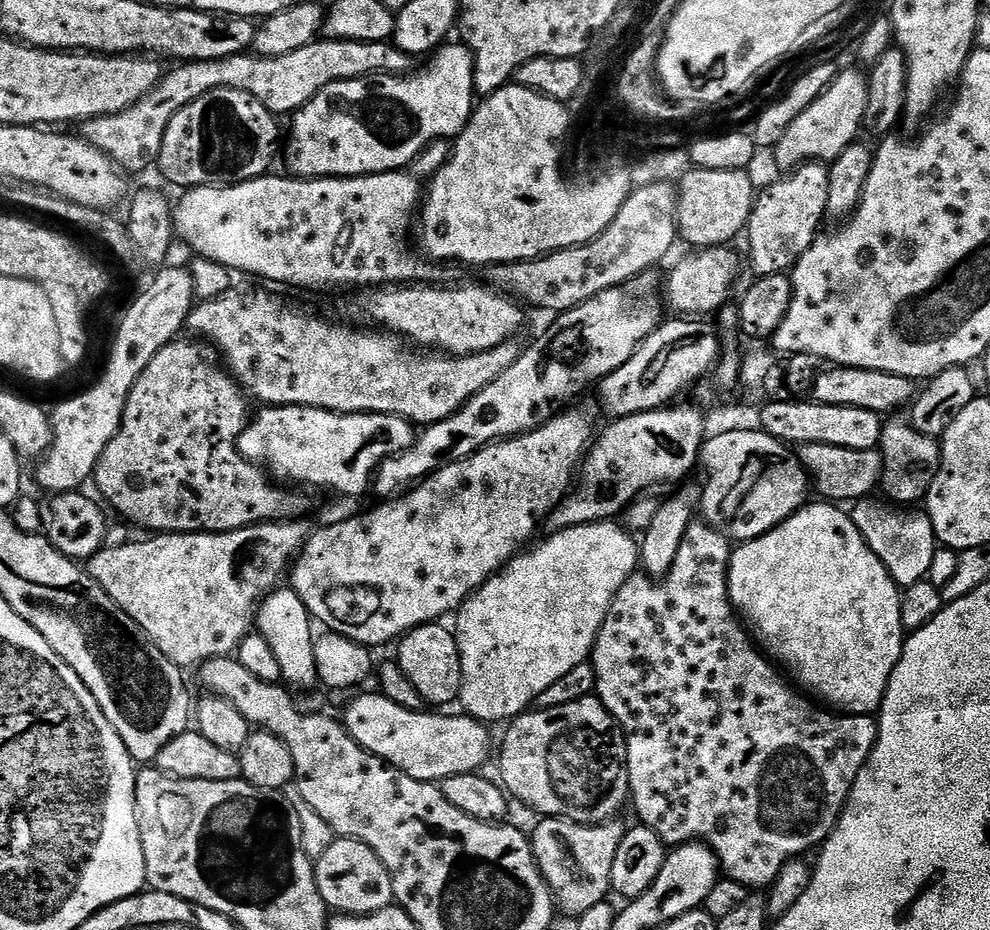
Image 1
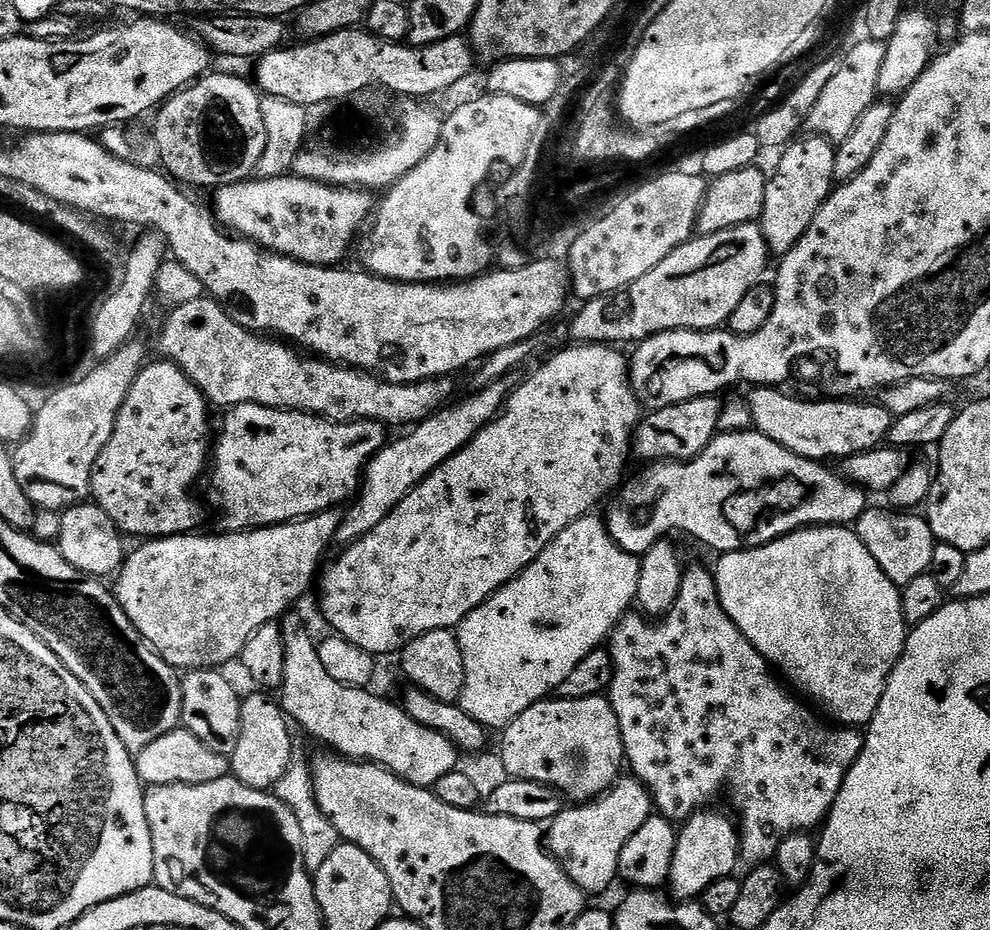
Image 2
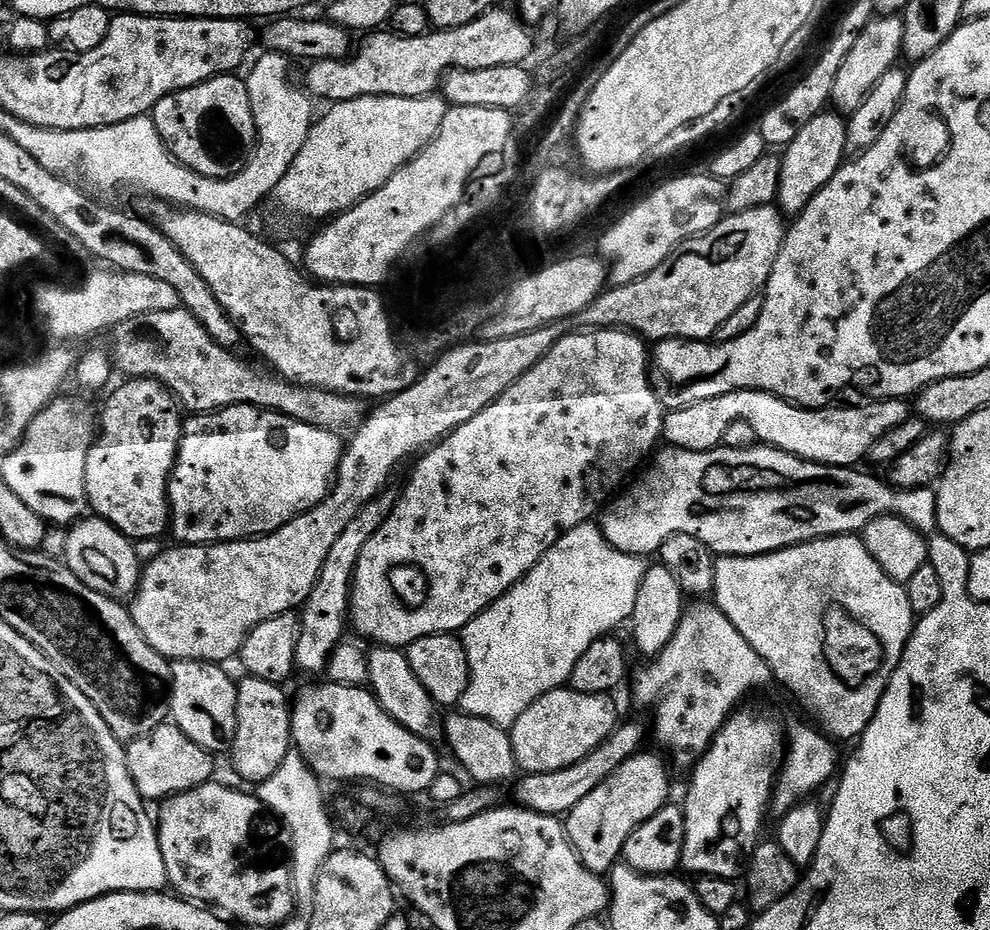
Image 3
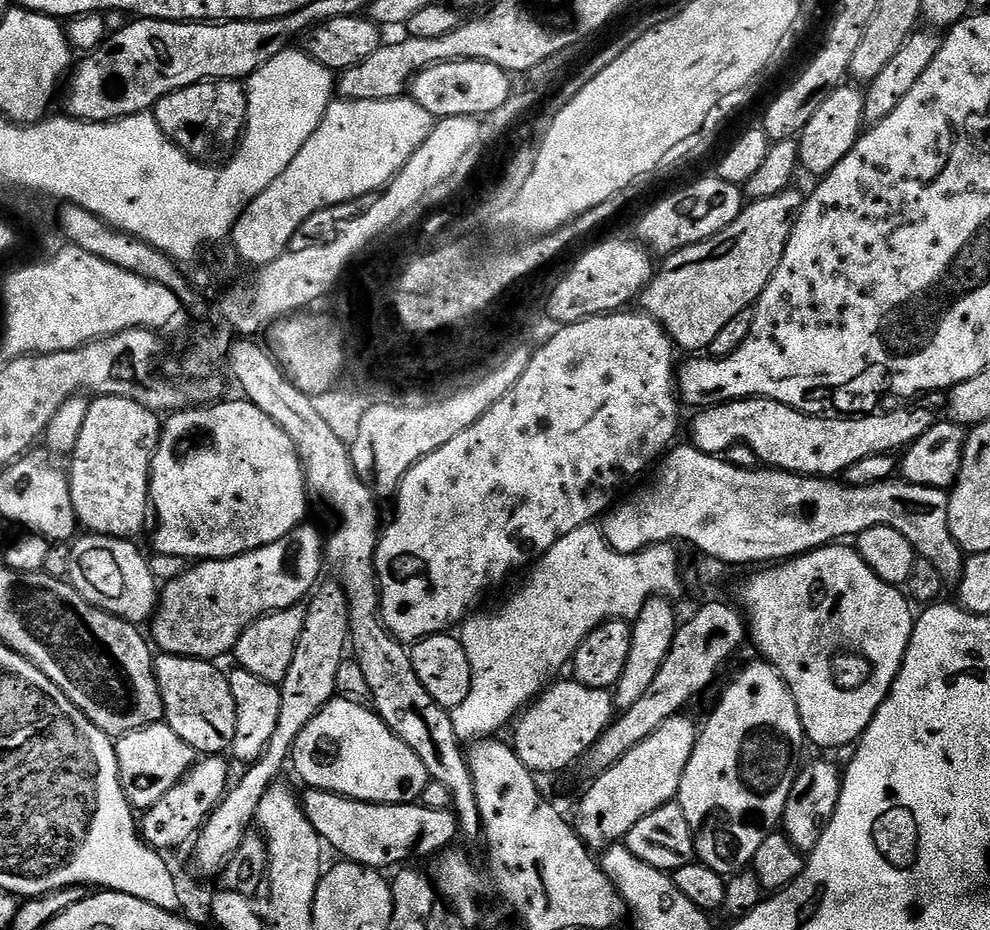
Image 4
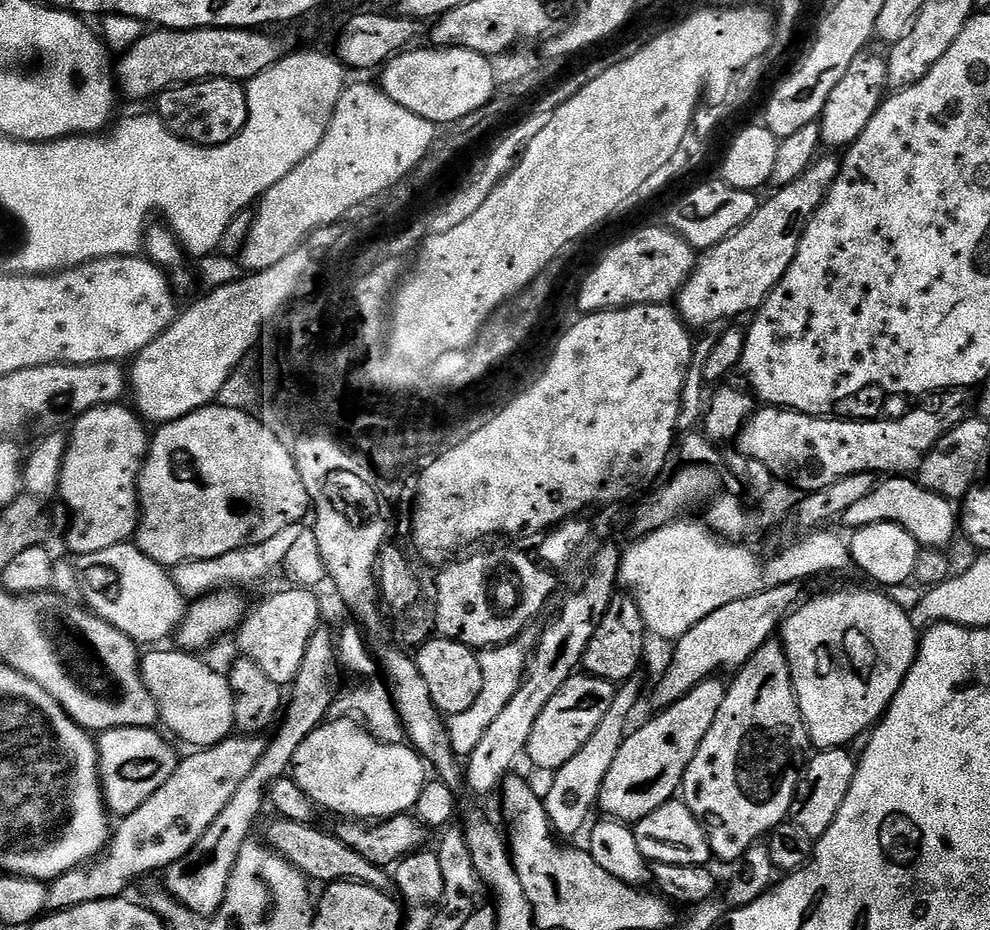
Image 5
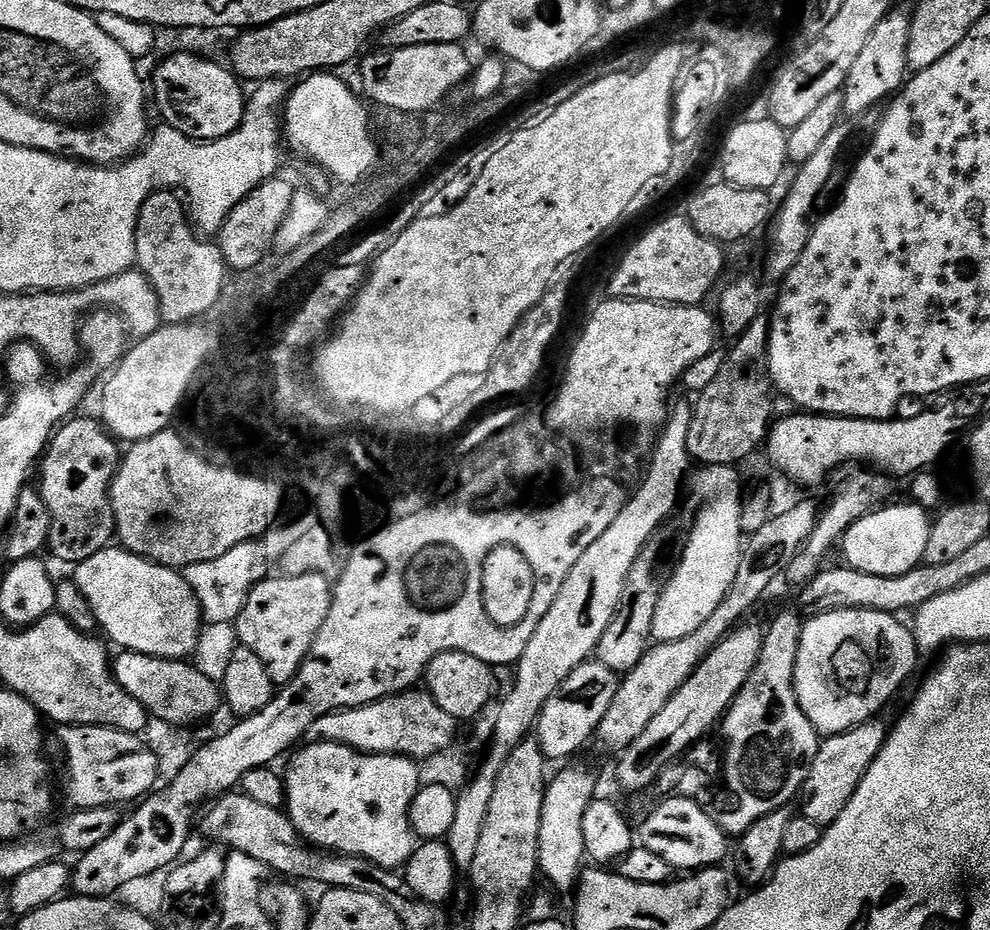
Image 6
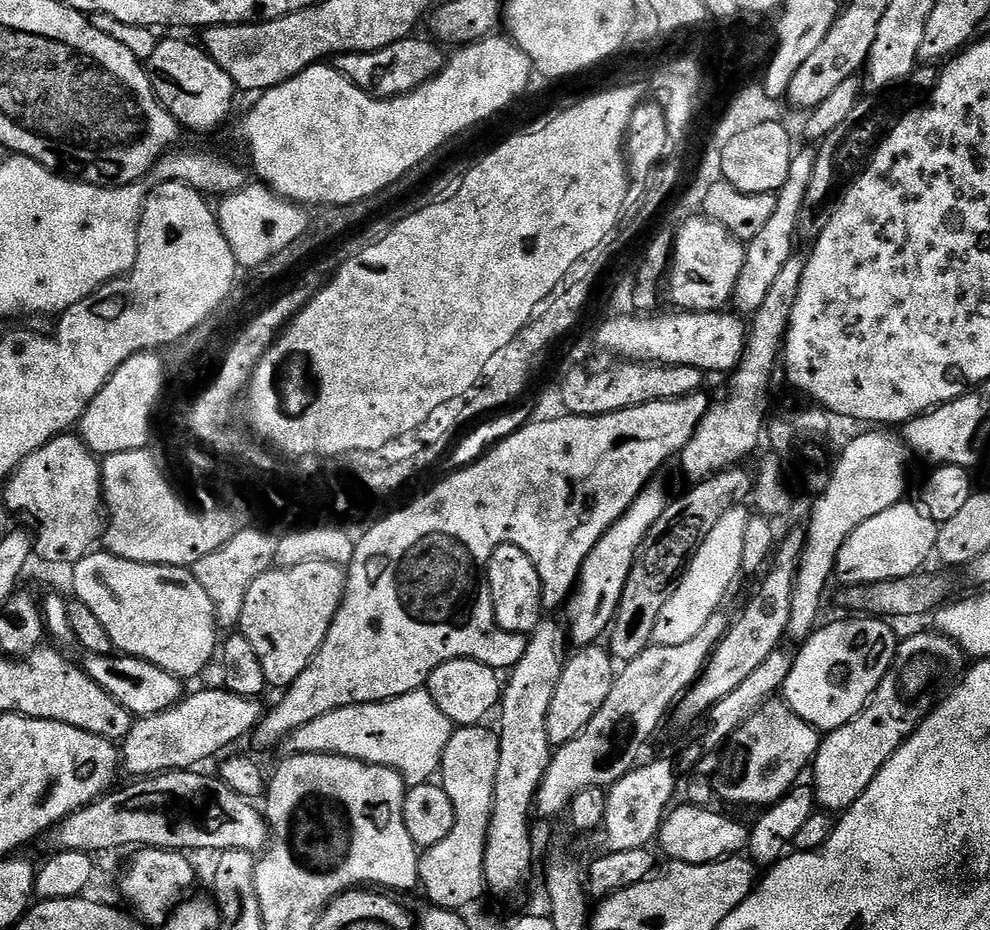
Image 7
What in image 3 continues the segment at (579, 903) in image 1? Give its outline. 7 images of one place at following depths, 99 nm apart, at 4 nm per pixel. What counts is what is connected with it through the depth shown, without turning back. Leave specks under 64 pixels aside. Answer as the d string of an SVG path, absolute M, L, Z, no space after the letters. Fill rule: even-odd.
M632 756L602 786L598 786L592 793L586 794L578 806L566 817L566 831L572 849L578 854L586 870L597 874L611 873L617 864L621 863L626 846L626 838L634 834L642 822L654 818L658 810L669 803L668 796L668 768L665 757ZM664 760L665 764L664 765ZM668 767L668 768L667 768Z

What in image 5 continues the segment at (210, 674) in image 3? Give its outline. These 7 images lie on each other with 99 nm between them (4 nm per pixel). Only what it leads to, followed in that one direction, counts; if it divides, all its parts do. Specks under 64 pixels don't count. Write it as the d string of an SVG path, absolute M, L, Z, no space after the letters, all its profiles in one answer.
M148 650L143 653L141 662L140 662L140 676L144 679L144 685L146 690L150 690L150 694L154 698L154 702L158 706L160 711L159 723L161 725L165 724L174 735L177 736L180 740L185 740L188 744L193 744L191 747L193 749L199 750L202 748L209 748L214 746L218 742L229 739L234 732L234 698L232 697L232 691L228 685L228 677L223 671L215 672L210 665L207 664L204 660L199 660L201 657L199 655L185 652L183 650L171 650L172 652L156 652L160 650Z

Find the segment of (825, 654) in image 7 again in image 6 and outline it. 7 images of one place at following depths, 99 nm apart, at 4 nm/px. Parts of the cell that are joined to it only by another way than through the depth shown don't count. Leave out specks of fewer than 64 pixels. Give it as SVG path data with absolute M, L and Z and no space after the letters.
M847 608L834 610L821 616L804 620L802 642L798 646L798 662L794 682L796 697L810 722L821 737L836 736L848 732L868 720L879 717L880 711L896 696L896 691L908 680L908 675L916 668L916 637L913 629L903 624L891 612Z

